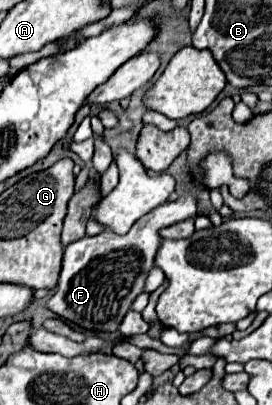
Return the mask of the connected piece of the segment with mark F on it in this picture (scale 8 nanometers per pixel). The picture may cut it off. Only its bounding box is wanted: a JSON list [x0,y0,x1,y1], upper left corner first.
[46,189,198,333]

